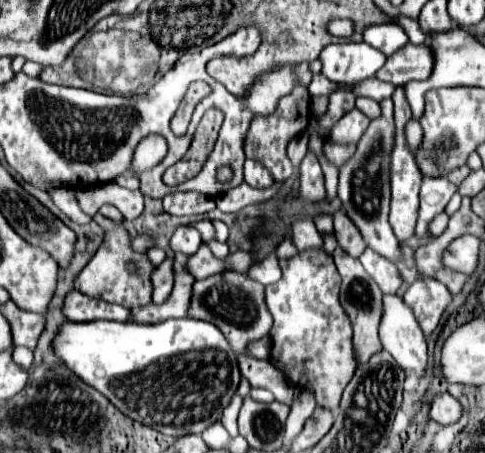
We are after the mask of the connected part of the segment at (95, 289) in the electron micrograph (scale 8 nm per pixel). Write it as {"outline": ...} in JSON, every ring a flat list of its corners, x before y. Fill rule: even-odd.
{"outline":[[96,214,94,220,102,228,106,228,106,238,104,238,102,246,98,248,98,252,94,254,94,258,84,268,84,272,80,272,80,276,74,280,74,288,78,292,82,292,82,294,106,300,110,304,120,304,120,306,150,304,150,296,152,296,150,272,154,268,150,266,146,254,132,252,132,248,130,248,130,236,126,234,126,230,122,228,120,222,112,222,112,220,104,218,102,214],[130,264,134,266,134,270,128,268]]}

